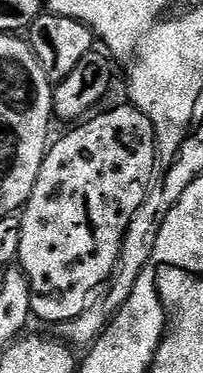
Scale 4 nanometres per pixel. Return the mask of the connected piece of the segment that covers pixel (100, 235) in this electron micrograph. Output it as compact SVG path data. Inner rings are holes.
M131 103L99 113L69 128L72 130L61 141L51 142L33 193L19 214L22 247L18 265L30 279L32 316L37 322L49 321L53 327L82 315L93 294L107 282L114 271L130 219L134 219L134 211L142 207L156 176L156 136L150 119Z

